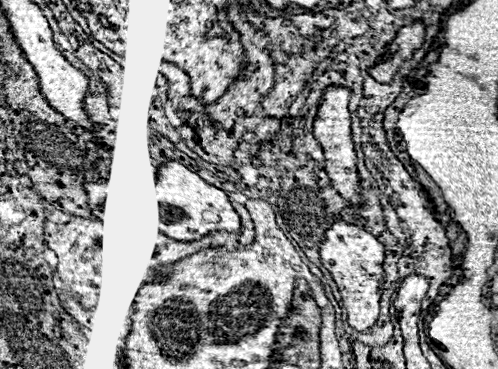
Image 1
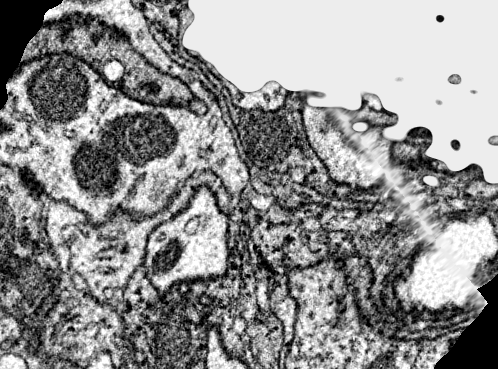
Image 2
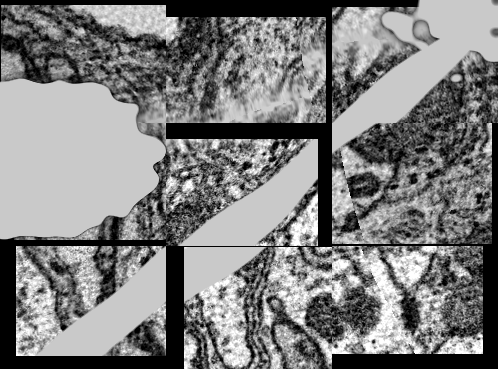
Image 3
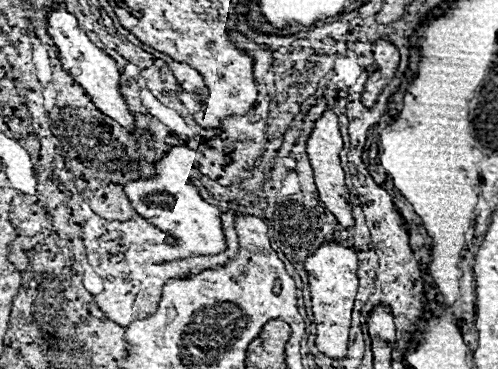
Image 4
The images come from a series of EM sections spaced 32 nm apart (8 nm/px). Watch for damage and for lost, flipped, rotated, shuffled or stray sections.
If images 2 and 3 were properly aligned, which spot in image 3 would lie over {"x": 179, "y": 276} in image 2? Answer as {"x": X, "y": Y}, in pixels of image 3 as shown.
{"x": 371, "y": 161}

